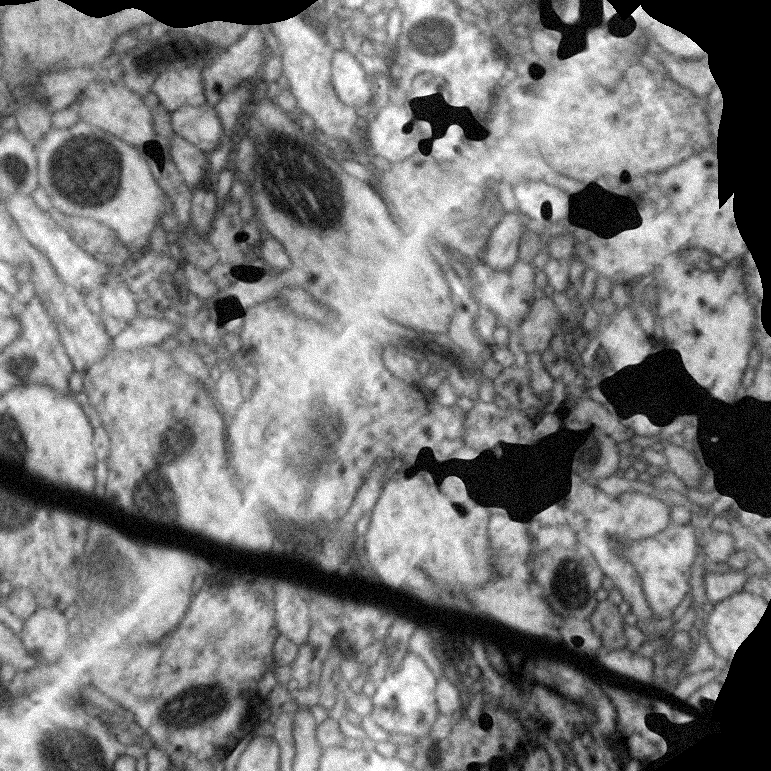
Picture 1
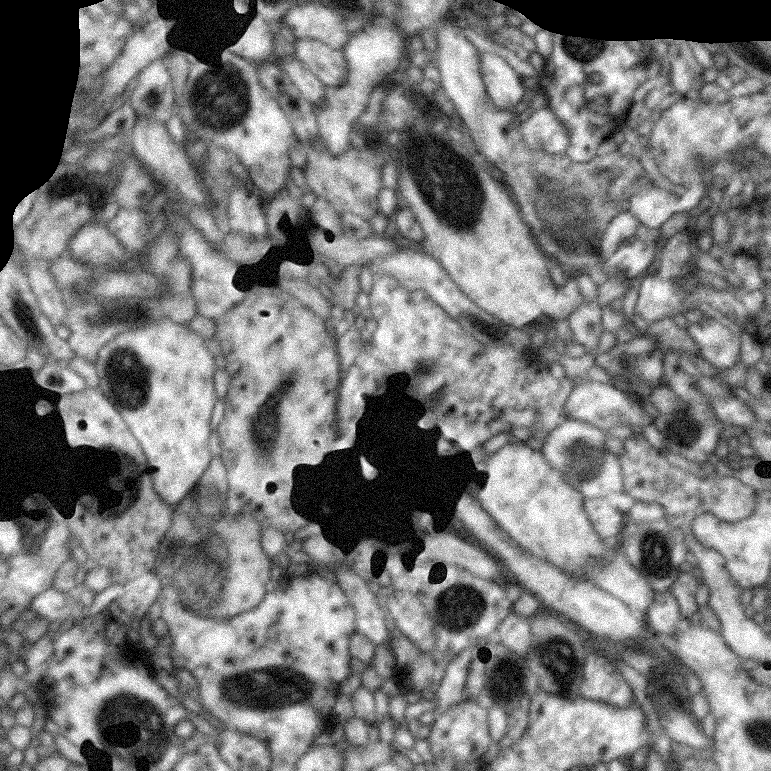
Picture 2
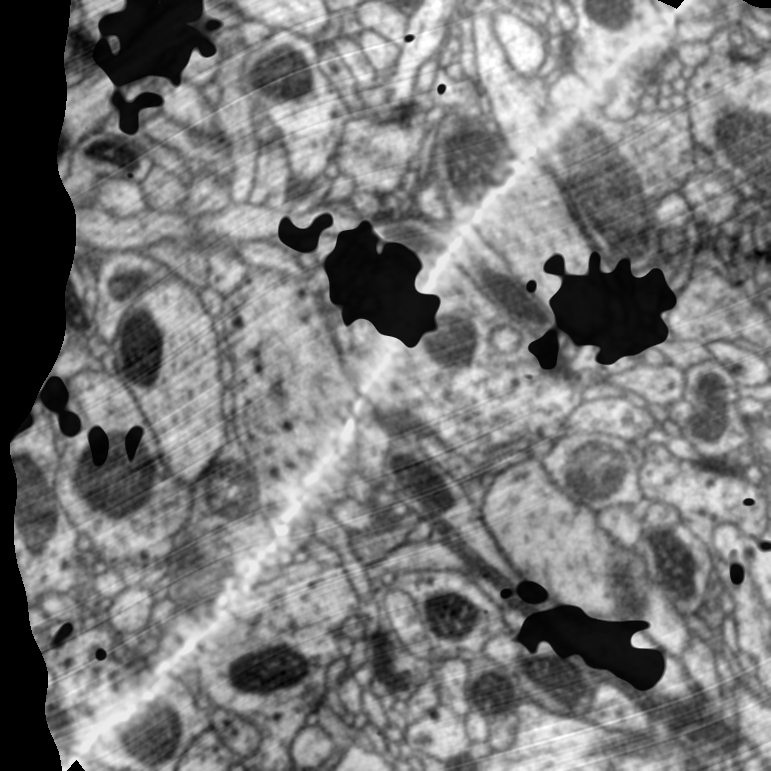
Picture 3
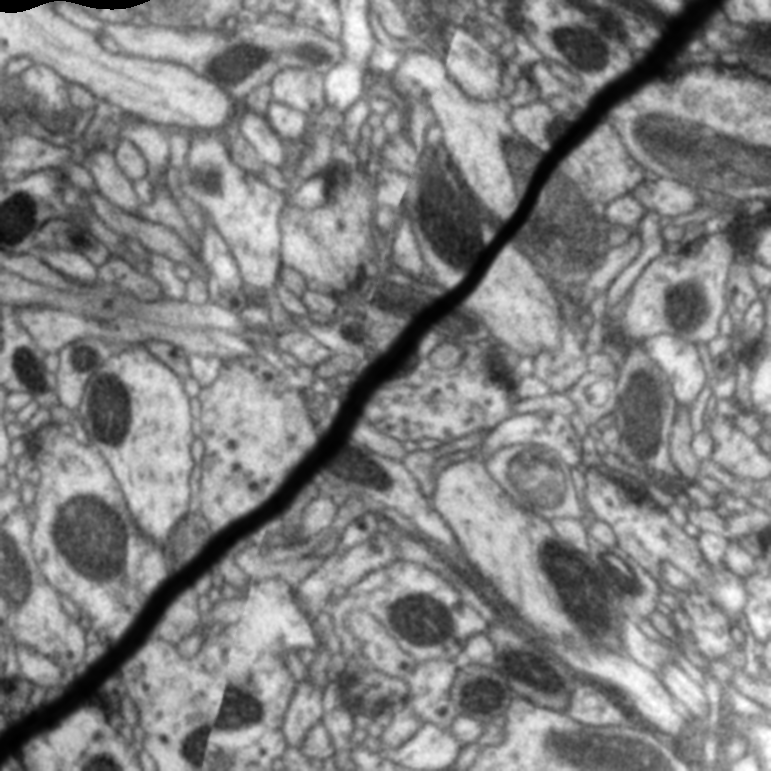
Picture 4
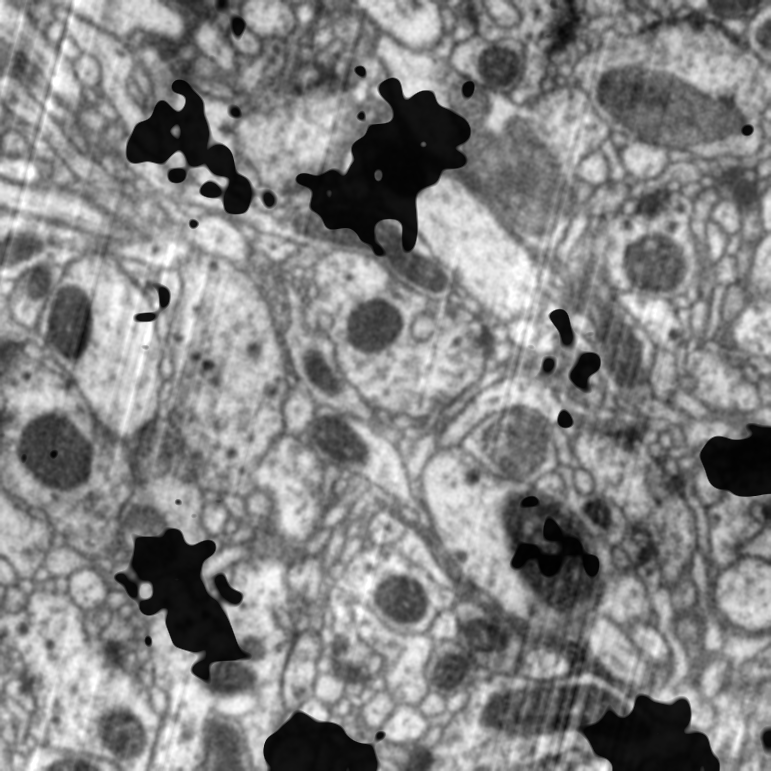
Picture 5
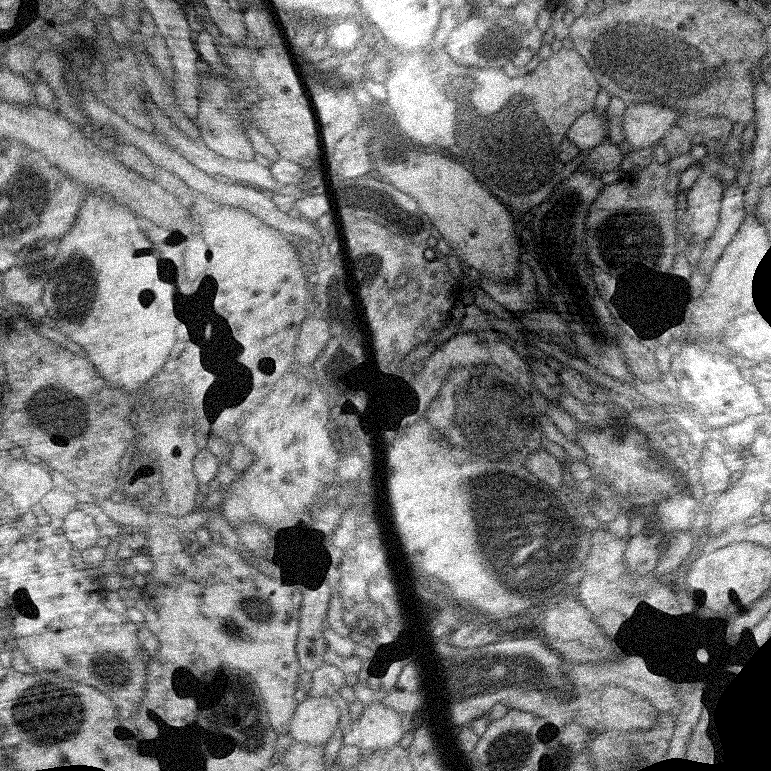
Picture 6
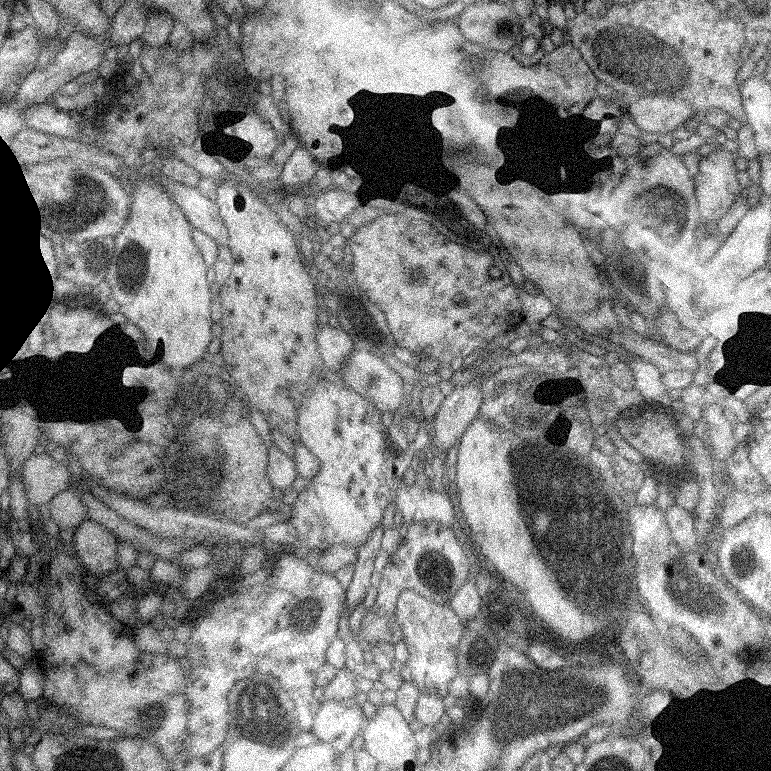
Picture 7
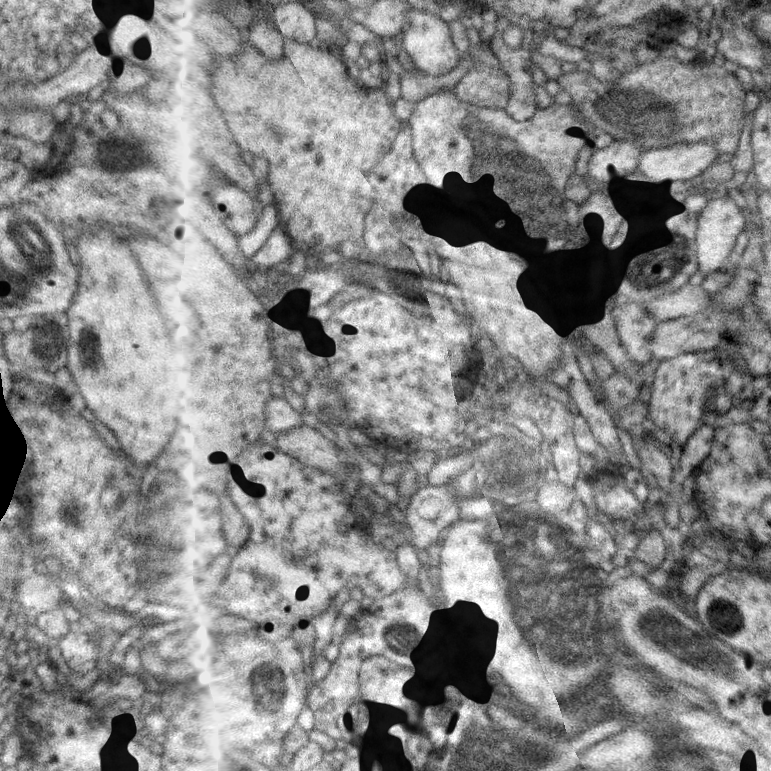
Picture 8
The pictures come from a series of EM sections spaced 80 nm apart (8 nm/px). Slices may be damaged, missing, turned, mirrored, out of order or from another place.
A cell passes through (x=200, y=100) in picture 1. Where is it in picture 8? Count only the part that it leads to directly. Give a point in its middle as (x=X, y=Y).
(x=298, y=22)

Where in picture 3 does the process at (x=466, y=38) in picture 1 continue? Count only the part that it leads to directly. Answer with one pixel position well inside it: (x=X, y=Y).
(x=615, y=20)

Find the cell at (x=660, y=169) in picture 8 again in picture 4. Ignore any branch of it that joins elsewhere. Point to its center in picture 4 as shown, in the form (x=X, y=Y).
(x=667, y=197)

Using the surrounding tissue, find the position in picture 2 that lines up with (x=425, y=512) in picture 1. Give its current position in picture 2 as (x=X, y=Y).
(x=535, y=469)

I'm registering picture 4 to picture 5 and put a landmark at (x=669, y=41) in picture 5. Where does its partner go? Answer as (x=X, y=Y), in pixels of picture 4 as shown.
(x=700, y=85)

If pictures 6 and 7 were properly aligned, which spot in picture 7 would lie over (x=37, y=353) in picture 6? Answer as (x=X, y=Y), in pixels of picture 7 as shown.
(x=88, y=332)

